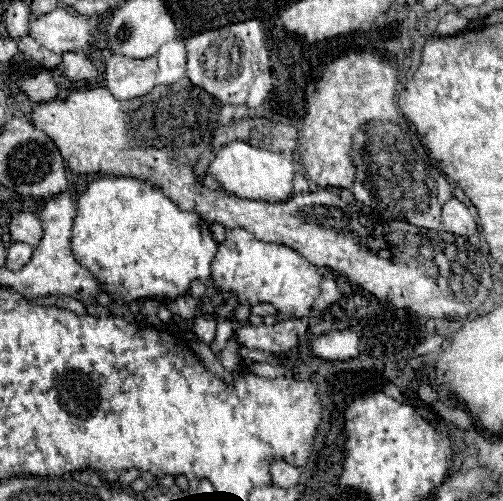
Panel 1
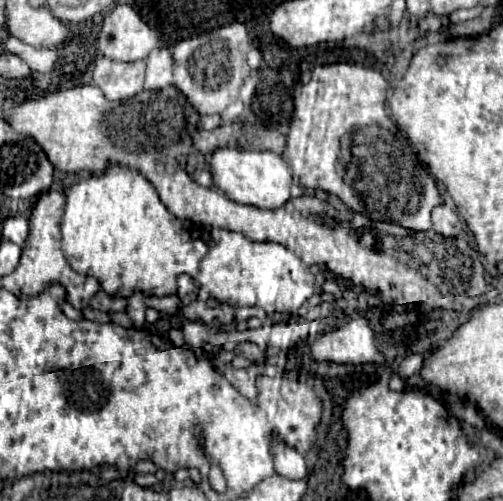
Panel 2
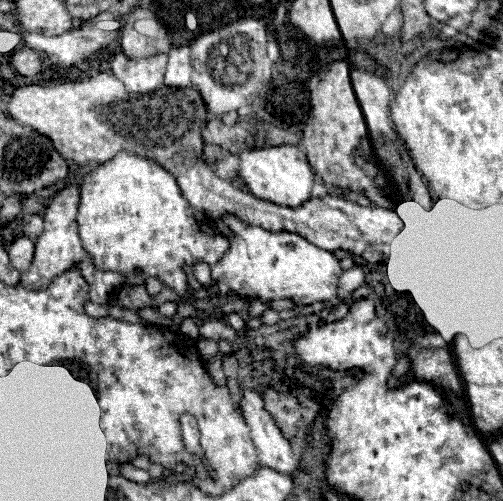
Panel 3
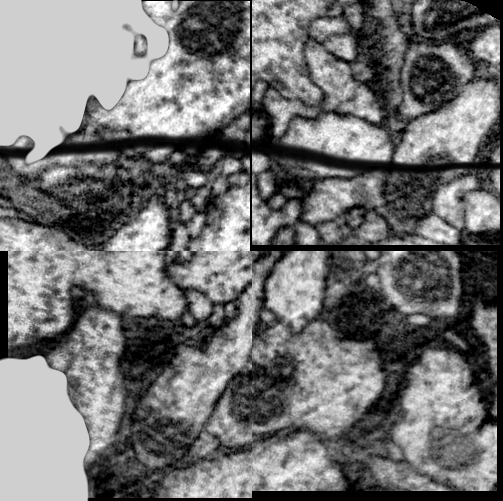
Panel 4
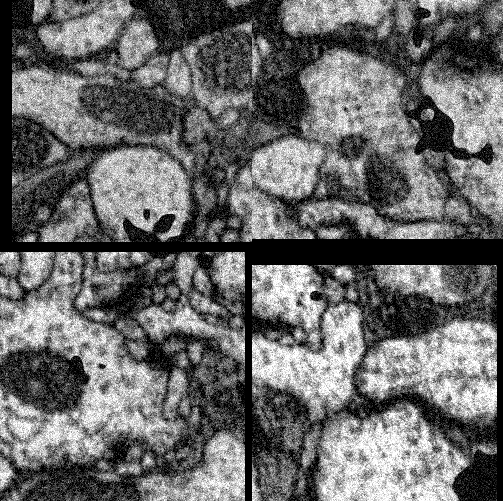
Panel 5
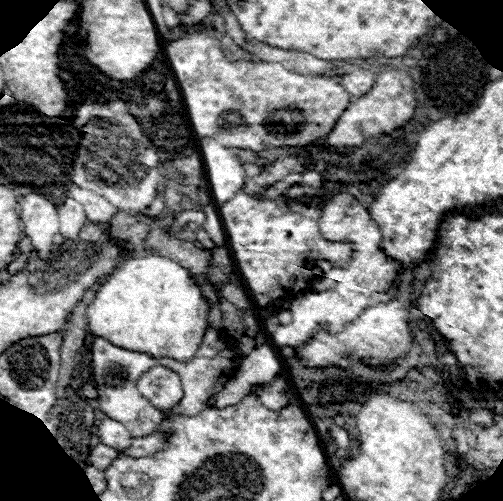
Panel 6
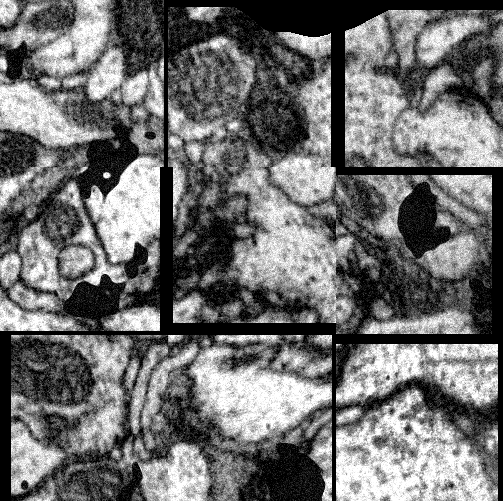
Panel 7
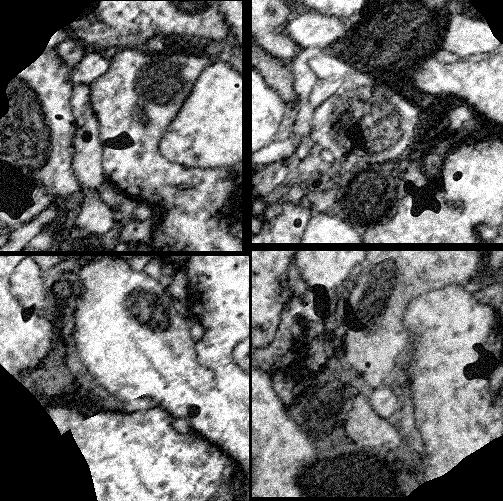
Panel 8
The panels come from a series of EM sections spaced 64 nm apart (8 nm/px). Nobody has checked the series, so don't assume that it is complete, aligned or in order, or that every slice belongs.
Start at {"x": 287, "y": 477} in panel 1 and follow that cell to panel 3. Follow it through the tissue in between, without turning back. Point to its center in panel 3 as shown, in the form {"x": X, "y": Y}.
{"x": 274, "y": 452}

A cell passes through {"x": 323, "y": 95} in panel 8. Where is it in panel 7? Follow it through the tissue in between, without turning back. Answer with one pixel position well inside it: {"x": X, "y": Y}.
{"x": 155, "y": 103}

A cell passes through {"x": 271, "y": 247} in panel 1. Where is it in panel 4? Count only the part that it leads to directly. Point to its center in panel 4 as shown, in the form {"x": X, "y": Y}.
{"x": 237, "y": 238}

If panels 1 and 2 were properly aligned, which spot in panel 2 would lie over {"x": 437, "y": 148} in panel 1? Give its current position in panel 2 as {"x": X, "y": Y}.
{"x": 426, "y": 150}

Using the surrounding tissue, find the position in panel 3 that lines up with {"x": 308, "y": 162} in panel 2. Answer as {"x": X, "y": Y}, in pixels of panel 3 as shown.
{"x": 325, "y": 157}

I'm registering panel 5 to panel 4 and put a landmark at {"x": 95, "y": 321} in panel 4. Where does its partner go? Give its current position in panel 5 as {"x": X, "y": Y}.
{"x": 388, "y": 381}

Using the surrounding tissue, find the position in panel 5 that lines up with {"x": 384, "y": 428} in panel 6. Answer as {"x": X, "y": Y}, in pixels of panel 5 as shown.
{"x": 212, "y": 467}

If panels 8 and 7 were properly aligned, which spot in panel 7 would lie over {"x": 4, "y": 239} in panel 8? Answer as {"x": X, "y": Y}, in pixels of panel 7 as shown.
{"x": 118, "y": 436}

